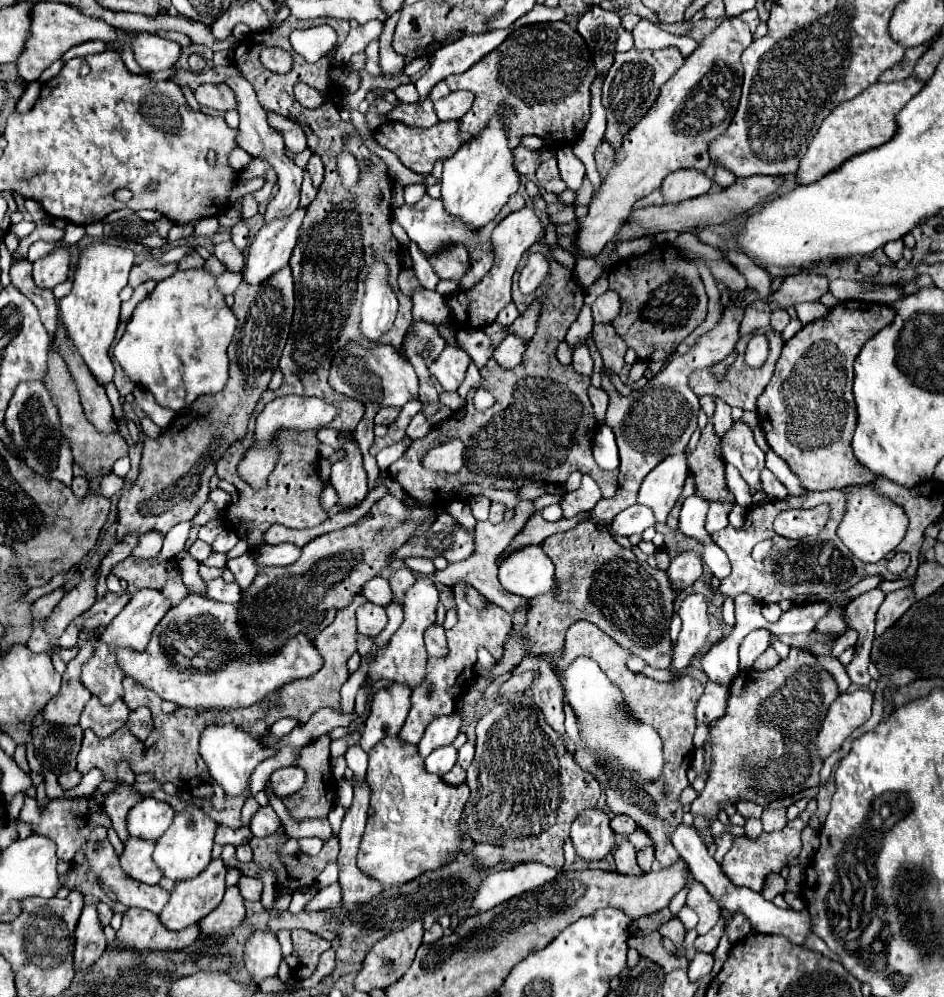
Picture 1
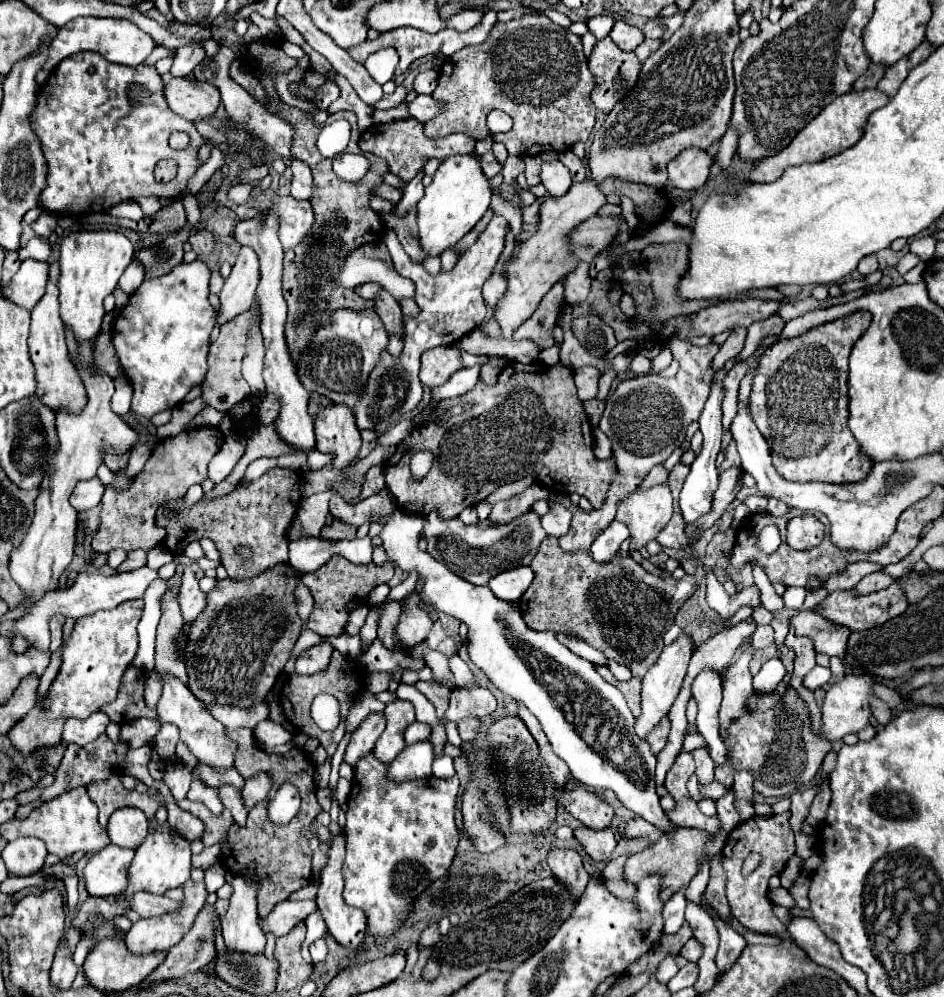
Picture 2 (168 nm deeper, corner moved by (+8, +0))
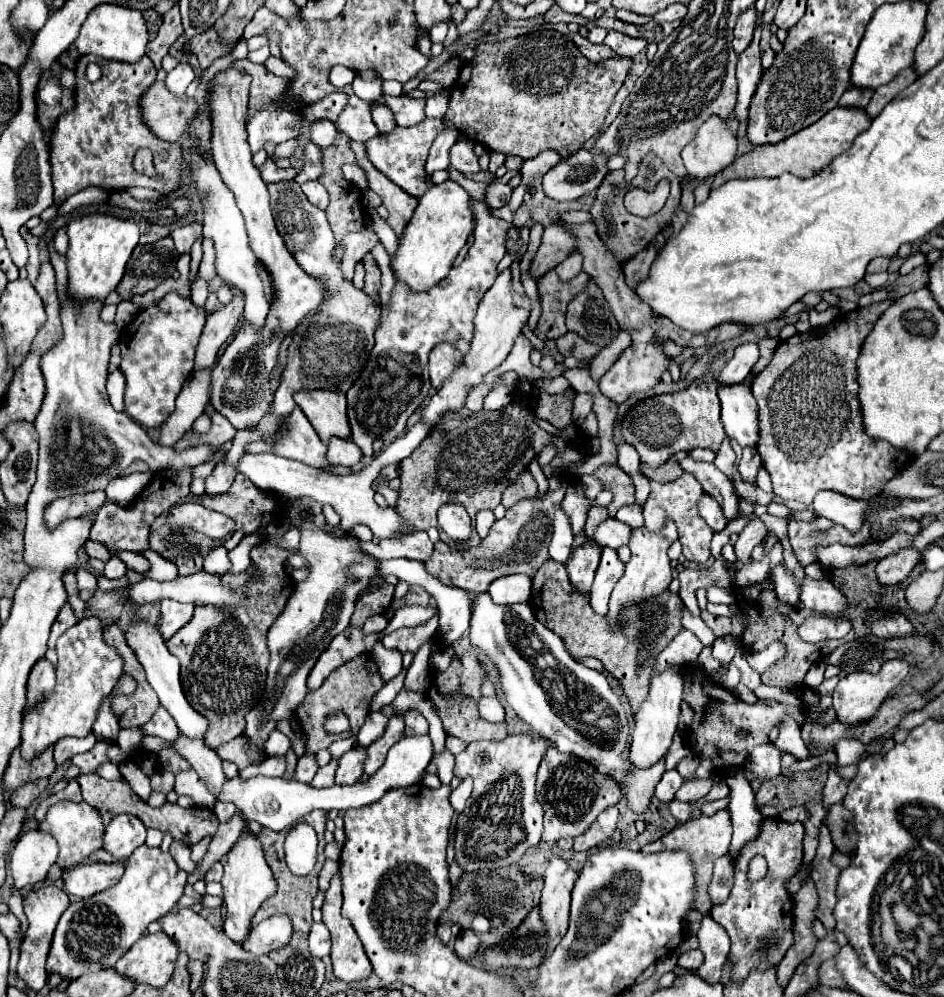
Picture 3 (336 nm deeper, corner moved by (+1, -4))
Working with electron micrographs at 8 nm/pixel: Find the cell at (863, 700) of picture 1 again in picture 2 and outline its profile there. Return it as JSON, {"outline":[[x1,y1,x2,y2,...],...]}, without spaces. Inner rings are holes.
{"outline":[[848,675,842,683,836,683,828,689,824,705,822,705,822,725,818,731,820,739,840,741,848,733,858,733,870,723,870,677,852,677]]}

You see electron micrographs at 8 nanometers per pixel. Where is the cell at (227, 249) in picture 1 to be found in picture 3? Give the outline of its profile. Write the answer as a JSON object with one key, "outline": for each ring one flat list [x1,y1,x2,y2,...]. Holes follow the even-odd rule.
{"outline":[[189,223,189,225,183,225,183,227,177,227,171,231,171,239,175,243,175,249,179,253,189,253,191,251,191,245,193,241,201,235,201,223]]}

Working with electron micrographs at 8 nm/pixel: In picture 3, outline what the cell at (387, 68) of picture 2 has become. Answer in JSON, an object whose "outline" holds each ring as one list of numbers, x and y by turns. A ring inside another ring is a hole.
{"outline":[[363,71,359,73,351,87,353,87,353,93,359,97,359,99,365,99,365,101,373,101,377,99,377,95,381,97,381,77,375,73,375,71]]}

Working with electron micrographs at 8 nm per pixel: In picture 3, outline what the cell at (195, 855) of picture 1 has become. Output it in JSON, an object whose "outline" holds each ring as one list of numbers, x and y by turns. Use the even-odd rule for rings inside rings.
{"outline":[[141,845,137,847,131,857,125,863,125,873,119,879,119,883,115,883,115,887,109,887,107,891,101,891,99,895,93,895,89,899,81,899,81,901,73,901,67,911,63,913,63,917,59,919,59,925,53,933,53,941,51,941,51,951,47,955,47,973,57,973,63,981,73,981,79,979,81,975,85,975,87,971,101,971,101,969,111,969,117,959,131,949,131,945,147,931,149,923,157,921,159,917,163,917,167,911,171,911,175,907,175,903,179,901,179,897,183,895,183,887,185,887,185,879,187,873,179,871,173,857,169,853,161,853,157,847,147,847]]}

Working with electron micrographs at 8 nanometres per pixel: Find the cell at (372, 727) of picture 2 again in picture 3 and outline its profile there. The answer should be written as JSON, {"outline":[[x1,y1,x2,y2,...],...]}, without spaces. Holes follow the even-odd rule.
{"outline":[[353,747,339,759,339,767,335,773,335,783,337,785,355,785,361,775,363,775,363,759,365,759,365,749,363,747]]}

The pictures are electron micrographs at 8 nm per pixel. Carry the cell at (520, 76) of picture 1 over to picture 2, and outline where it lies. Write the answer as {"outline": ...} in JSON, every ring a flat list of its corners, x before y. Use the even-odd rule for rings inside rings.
{"outline":[[524,15,520,19,514,19,514,21,506,21,506,23,496,23,490,37,482,43,482,45,472,45,472,47,464,47,460,51,456,51,456,55,448,57,442,67,440,67,440,77,438,77,438,87,436,91,432,93,434,99,442,101,446,105,446,111,442,115,438,115,436,119,428,121,426,127,424,127,424,133,430,137,430,139,438,139,438,137,444,137,444,135,452,135,452,133,466,133,466,135,472,135,474,139,484,139,488,137,488,127,486,127,486,115,492,111,492,109,500,109,500,111,506,111,512,119,514,119,514,127,508,131,508,133,496,133,494,135,494,141,502,141,506,147,508,147,508,153,510,155,518,155,518,157,534,157,534,155,540,155,544,151,556,151,556,153,562,153,566,149,570,149,574,143,578,141,586,141,592,127,594,127,594,115,596,115,596,107,594,103,590,101,590,91,594,89,594,75,590,73,588,69,588,61,584,57,584,51,582,51,582,39,574,33,570,33,568,29,564,27,558,27,556,23,552,23,548,17,544,15]]}

